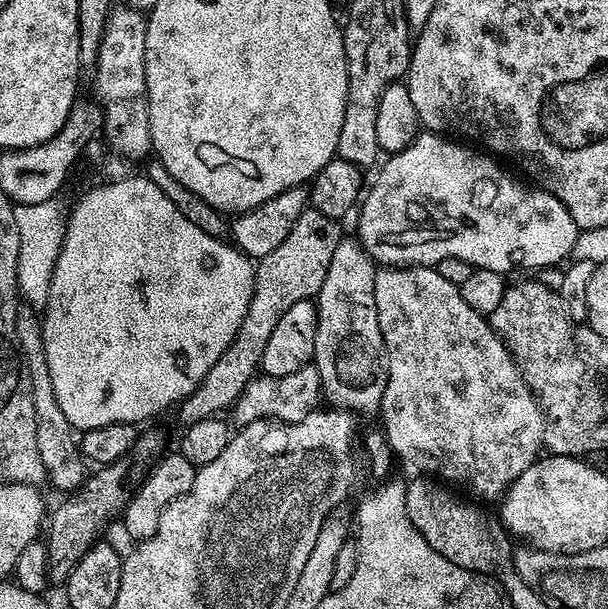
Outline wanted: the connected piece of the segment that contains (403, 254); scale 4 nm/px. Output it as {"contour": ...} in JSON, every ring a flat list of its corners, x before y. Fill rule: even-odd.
{"contour":[[420,132,416,134,415,138,404,150,390,155,386,159,387,163,384,161,378,167,378,170,380,169,379,175,376,176,375,183,371,186,371,191,368,194,366,191,365,197,362,199,361,205,357,210,357,215,359,214,359,231,357,231,357,237,359,243,367,249,367,254,371,259,383,266,434,267,436,263,446,258,456,258,457,260,468,262,474,268,491,269,493,272,501,275,506,275,508,273,507,270,539,270,542,266,555,266,558,262,563,261,563,263,566,263,572,257,572,250,575,242,578,240,580,228,573,220,571,213,565,208,565,204,561,204,561,200,557,200,557,196,553,196,538,184,528,184,526,181,523,181,524,183,514,182,498,166,500,163,494,157,488,156,486,153,483,153,484,155,478,154,477,151,470,150,470,148,475,148,472,148,470,145,467,145,468,147,462,146,462,144,467,145,462,141,452,140,450,137,444,136,439,132]]}

